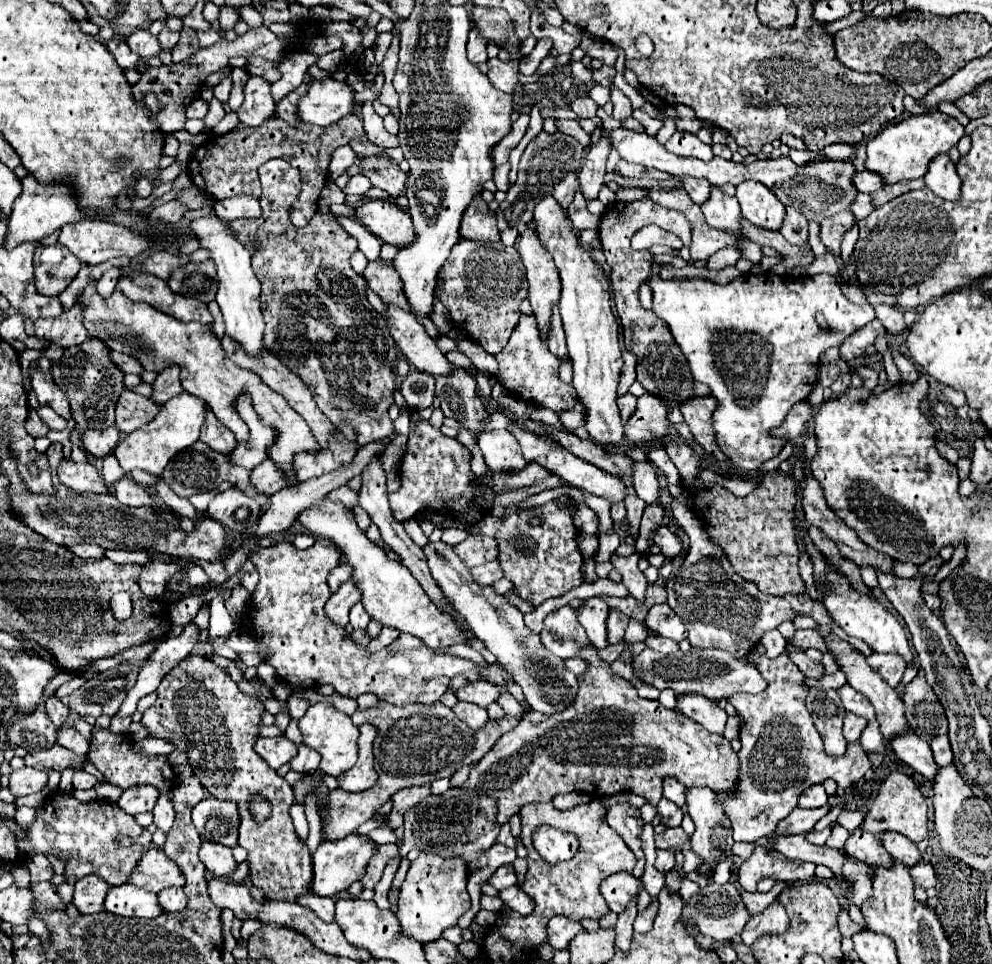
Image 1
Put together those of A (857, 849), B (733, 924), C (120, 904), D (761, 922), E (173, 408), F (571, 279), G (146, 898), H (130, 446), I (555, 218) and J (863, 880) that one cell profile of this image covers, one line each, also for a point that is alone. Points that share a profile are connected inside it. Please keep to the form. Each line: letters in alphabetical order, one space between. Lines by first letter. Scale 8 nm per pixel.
A
B
C G
D
E H
F I
J

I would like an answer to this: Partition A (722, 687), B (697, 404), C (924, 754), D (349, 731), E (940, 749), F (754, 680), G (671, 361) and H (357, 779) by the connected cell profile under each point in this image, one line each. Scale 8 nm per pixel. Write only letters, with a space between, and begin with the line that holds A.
A F
B
C
D
E
G
H

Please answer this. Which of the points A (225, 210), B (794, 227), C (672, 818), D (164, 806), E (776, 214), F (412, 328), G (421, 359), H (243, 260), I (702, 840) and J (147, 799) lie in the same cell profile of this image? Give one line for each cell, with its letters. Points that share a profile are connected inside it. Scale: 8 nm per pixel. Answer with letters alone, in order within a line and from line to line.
A
B
C
D
E
F G
H
I
J

